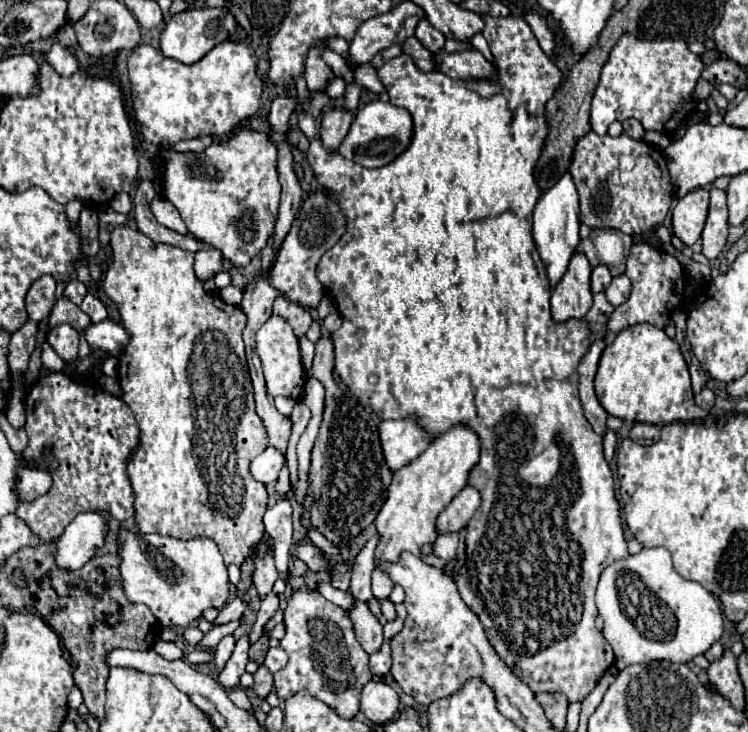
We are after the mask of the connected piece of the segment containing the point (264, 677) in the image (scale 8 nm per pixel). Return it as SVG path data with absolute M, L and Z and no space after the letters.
M260 665L260 669L254 673L254 685L252 685L252 691L260 697L260 699L264 699L264 697L268 697L268 693L274 689L274 681L272 681L272 673L264 667L264 665Z

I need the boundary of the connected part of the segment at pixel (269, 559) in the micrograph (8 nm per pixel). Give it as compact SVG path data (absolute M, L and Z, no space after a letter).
M258 547L256 569L254 569L254 587L258 591L260 601L272 591L274 581L278 579L278 571L274 567L274 555L266 547Z

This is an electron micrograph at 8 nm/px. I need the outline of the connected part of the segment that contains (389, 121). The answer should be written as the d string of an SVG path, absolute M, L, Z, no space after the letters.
M372 101L358 109L348 135L340 145L340 155L360 163L362 167L384 167L392 163L400 153L406 151L412 139L412 131L414 131L414 125L412 125L410 111L396 107L392 103Z

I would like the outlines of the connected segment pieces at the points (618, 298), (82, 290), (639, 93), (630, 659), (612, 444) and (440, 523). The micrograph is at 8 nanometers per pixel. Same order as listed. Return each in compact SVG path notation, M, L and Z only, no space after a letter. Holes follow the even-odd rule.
M618 275L606 289L606 297L614 307L618 307L628 299L628 291L630 291L630 279L626 275Z
M72 279L72 281L66 285L66 289L64 289L64 295L66 295L72 303L82 303L84 297L86 297L86 293L88 293L86 285L84 285L82 281L78 281L78 279Z
M624 33L602 67L590 107L592 129L598 135L604 135L612 121L630 117L638 119L648 131L664 133L666 129L676 129L694 107L694 89L702 79L704 69L706 63L688 49L686 41L642 41Z
M664 547L642 549L638 555L608 565L596 589L596 605L604 619L604 639L614 651L614 665L618 669L650 661L690 663L696 655L706 653L724 631L722 613L714 595L700 583L680 577ZM662 555L666 555L666 563ZM664 585L666 601L658 597Z
M606 431L602 439L604 439L604 455L606 455L608 461L612 461L614 449L616 449L616 433L614 431Z
M464 487L454 497L454 501L438 515L436 531L442 535L446 531L454 533L454 531L464 529L468 521L472 519L472 515L476 513L478 505L480 505L480 493L474 487Z

